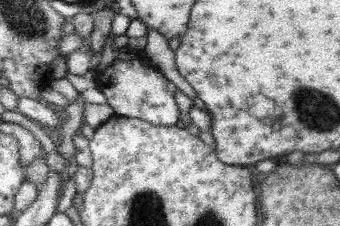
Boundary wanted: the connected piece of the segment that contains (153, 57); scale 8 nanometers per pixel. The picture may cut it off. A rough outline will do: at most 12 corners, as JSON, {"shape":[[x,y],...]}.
{"shape":[[147,27],[146,56],[178,90],[196,99],[168,40]]}

